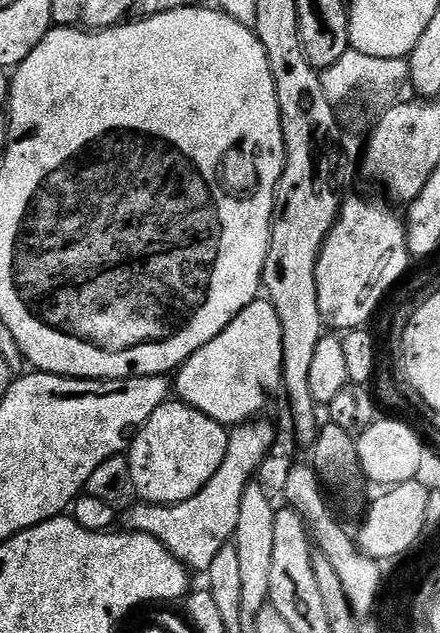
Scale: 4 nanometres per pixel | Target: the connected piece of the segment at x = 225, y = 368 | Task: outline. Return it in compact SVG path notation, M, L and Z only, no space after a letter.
M257 298L219 332L206 346L202 346L180 365L174 376L174 392L181 401L197 408L225 426L235 426L259 417L268 404L268 388L280 388L284 366L284 335L274 306L266 298Z

